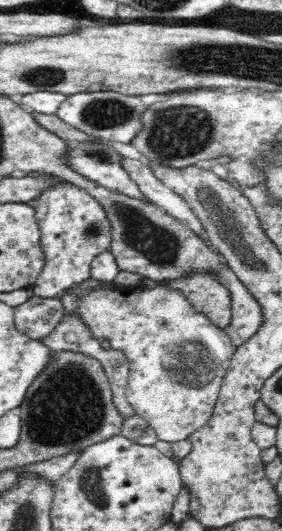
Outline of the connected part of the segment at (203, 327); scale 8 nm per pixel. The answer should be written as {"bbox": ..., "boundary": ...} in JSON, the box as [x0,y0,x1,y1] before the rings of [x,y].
{"bbox":[79,283,237,443],"boundary":[[[165,283],[151,290],[140,286],[96,290],[81,301],[79,313],[90,326],[94,337],[110,339],[112,348],[126,352],[129,359],[126,386],[129,404],[138,416],[153,427],[159,440],[174,443],[189,438],[210,421],[223,377],[226,377],[227,367],[237,348],[231,344],[223,328],[214,325],[204,314],[194,311],[180,292],[166,288]]]}

